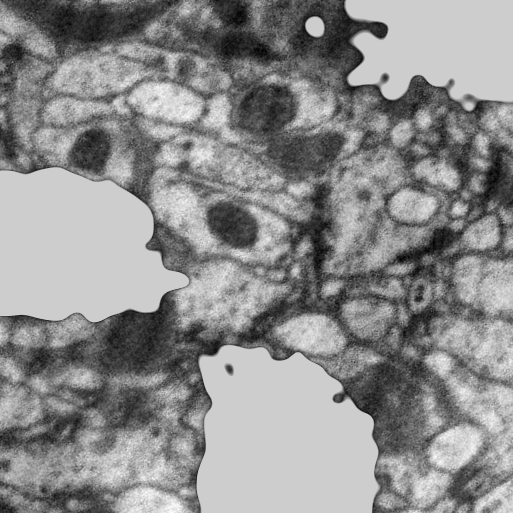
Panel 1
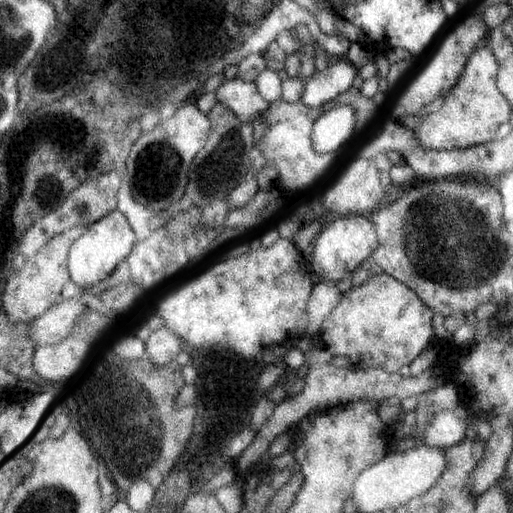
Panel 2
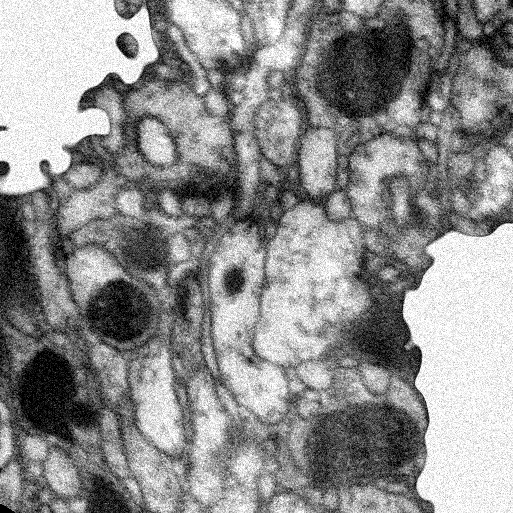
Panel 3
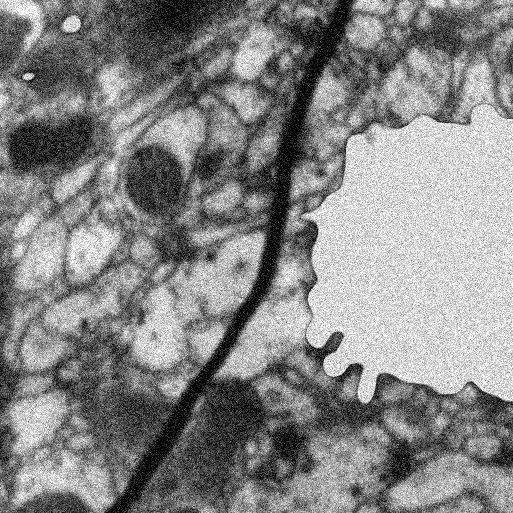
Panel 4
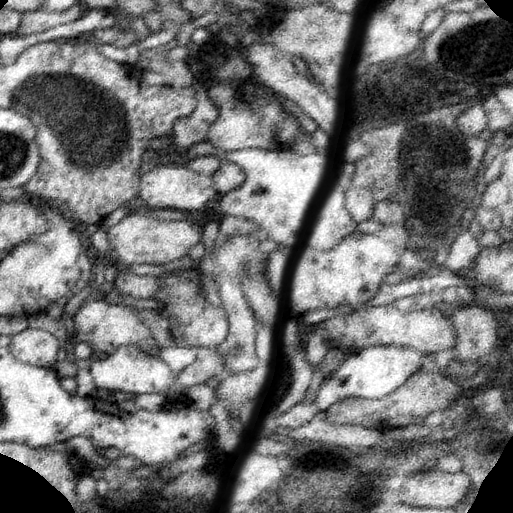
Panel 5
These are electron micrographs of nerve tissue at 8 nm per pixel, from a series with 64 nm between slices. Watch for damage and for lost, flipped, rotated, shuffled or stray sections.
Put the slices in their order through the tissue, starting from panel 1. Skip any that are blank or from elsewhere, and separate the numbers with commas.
1, 2, 3, 4, 5

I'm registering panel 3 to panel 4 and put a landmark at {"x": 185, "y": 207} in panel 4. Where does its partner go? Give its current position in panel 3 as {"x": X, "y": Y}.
{"x": 163, "y": 287}

